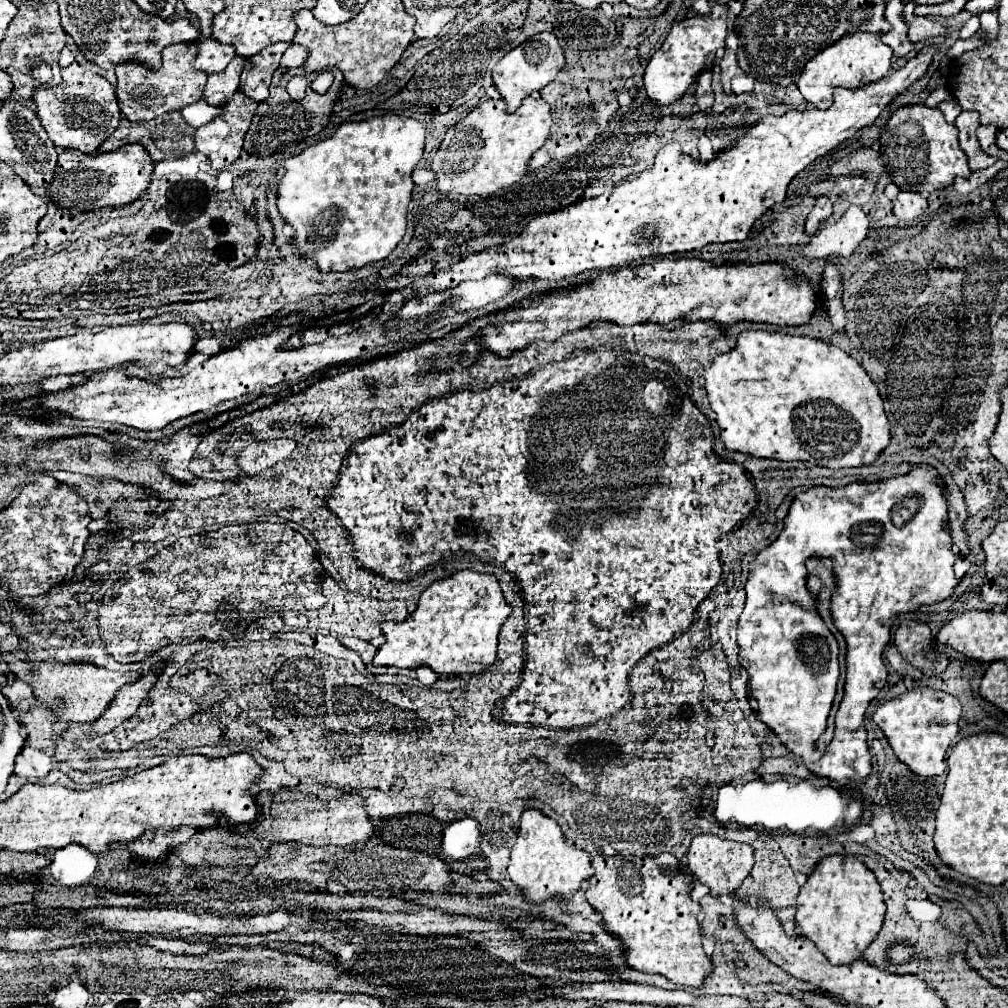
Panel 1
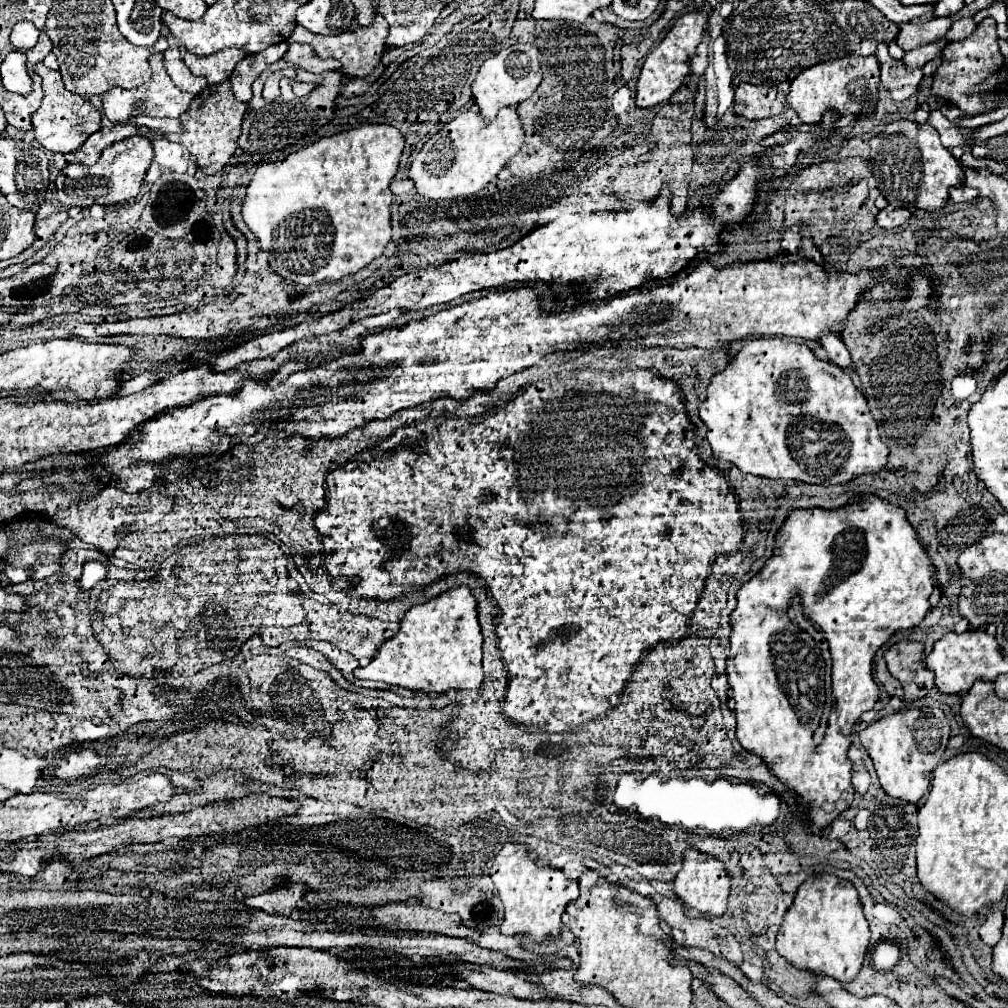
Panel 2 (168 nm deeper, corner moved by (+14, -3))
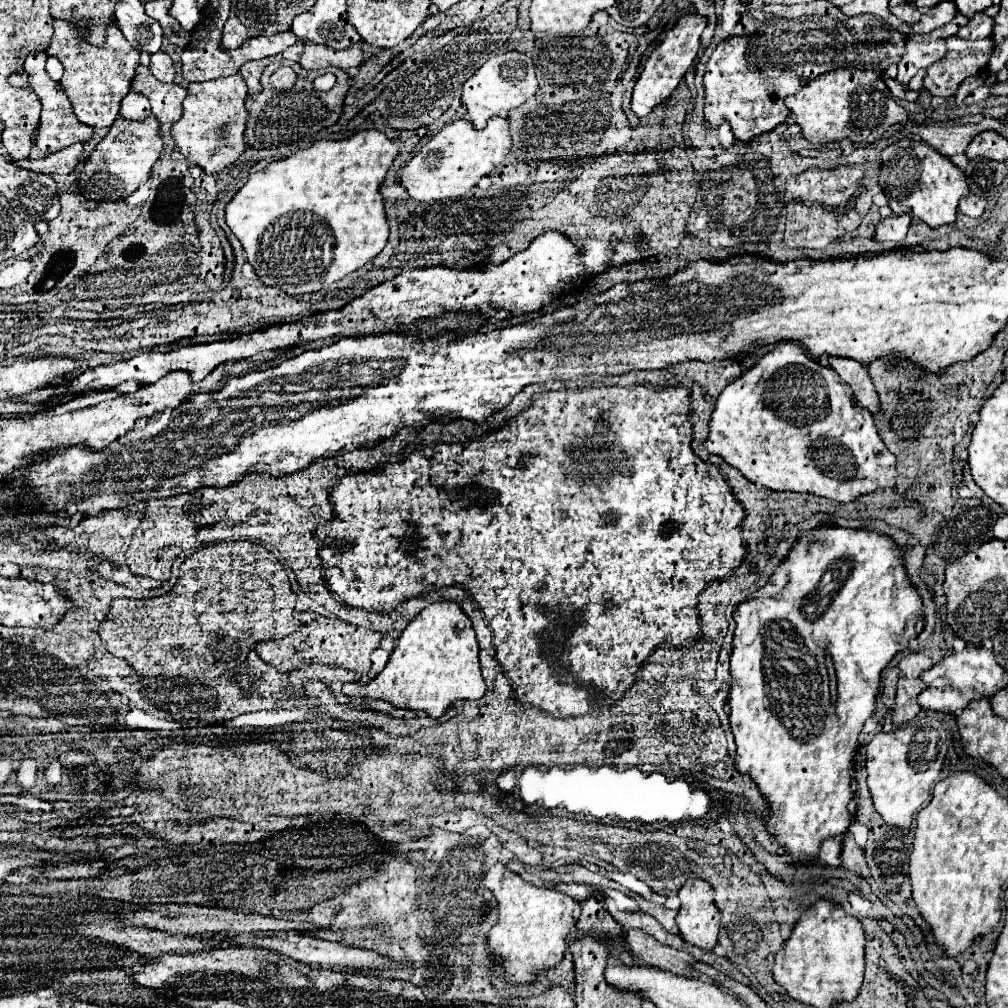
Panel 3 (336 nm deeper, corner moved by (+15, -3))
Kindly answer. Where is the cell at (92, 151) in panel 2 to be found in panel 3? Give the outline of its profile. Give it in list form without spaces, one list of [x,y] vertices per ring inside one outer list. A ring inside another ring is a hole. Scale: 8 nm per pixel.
[[[76,143],[76,147],[66,147],[64,151],[56,151],[40,161],[16,161],[20,167],[32,169],[32,171],[42,171],[42,173],[72,173],[76,169],[76,165],[80,163],[80,159],[84,159],[84,145]]]

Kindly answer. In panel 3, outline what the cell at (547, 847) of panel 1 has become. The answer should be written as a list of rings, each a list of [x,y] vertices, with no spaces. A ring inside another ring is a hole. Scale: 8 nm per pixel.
[[[496,863],[484,875],[484,885],[494,893],[500,909],[498,923],[488,933],[488,947],[494,951],[494,959],[504,963],[508,983],[530,983],[538,971],[562,961],[568,947],[566,935],[574,929],[572,913],[578,905],[572,897],[556,891],[552,885],[534,885],[504,863]]]

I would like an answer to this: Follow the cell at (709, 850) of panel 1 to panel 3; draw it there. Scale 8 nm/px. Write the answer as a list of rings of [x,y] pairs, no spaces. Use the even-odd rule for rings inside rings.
[[[688,879],[678,897],[682,901],[676,923],[684,941],[710,951],[720,929],[720,909],[714,905],[712,885],[704,879]]]

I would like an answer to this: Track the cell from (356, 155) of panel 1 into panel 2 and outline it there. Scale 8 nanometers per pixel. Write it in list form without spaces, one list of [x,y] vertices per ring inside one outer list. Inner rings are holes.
[[[363,125],[359,129],[351,129],[351,131],[343,131],[331,137],[323,137],[321,141],[307,145],[295,153],[291,153],[285,161],[277,161],[277,163],[263,163],[251,177],[245,199],[241,203],[241,215],[243,221],[247,223],[249,231],[257,237],[261,251],[269,253],[269,267],[273,273],[281,275],[283,279],[297,283],[297,285],[313,285],[313,283],[333,283],[345,275],[353,275],[359,269],[363,269],[365,265],[369,265],[375,257],[379,257],[385,249],[385,245],[391,239],[391,221],[389,221],[389,205],[393,199],[393,193],[389,191],[389,183],[397,173],[397,165],[399,165],[399,157],[403,151],[403,135],[399,133],[399,129],[391,127],[391,125]]]

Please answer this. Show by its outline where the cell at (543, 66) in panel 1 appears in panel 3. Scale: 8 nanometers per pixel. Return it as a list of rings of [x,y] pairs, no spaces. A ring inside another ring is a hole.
[[[508,51],[486,61],[464,85],[462,85],[462,103],[468,109],[470,121],[476,129],[484,129],[488,119],[494,115],[506,115],[518,105],[526,103],[538,89],[534,75],[532,59],[520,51]]]

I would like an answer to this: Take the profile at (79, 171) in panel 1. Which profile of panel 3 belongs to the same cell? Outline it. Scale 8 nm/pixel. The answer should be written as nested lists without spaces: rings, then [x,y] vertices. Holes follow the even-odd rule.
[[[150,115],[146,121],[136,123],[118,117],[108,135],[95,148],[96,151],[92,151],[85,160],[84,171],[76,183],[78,191],[86,199],[94,201],[122,201],[148,181],[150,167],[160,157],[162,137],[158,133],[158,119]]]

